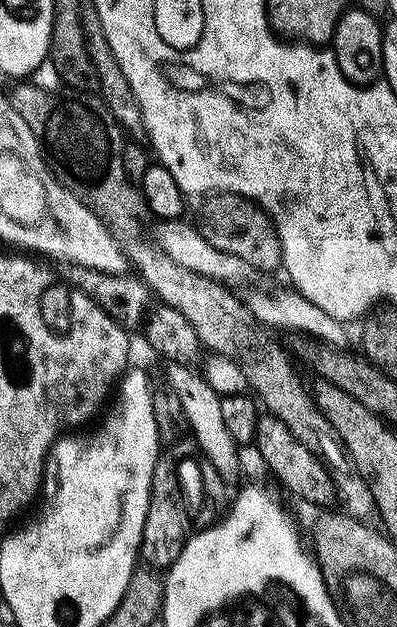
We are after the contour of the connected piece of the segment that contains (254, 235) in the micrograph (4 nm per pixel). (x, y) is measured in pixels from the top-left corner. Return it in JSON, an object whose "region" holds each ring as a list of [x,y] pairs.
{"region":[[[232,192],[211,194],[204,200],[207,201],[199,208],[197,227],[201,238],[205,238],[209,246],[225,254],[233,254],[233,258],[241,258],[251,270],[260,268],[263,272],[271,272],[282,265],[283,255],[275,226],[255,201],[246,200],[244,196],[234,196]]]}

